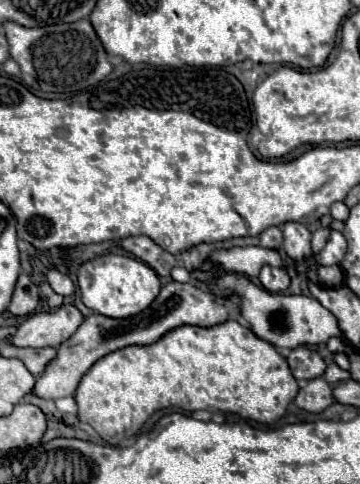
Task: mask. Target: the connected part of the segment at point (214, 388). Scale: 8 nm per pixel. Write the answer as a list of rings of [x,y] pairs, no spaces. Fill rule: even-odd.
[[[229,318],[215,326],[177,326],[163,334],[159,340],[145,346],[125,346],[97,360],[81,378],[75,390],[75,402],[79,408],[79,420],[95,428],[95,432],[109,444],[117,446],[125,438],[137,434],[145,420],[161,408],[177,406],[187,412],[207,410],[209,412],[239,414],[243,418],[271,424],[279,420],[291,398],[295,398],[299,386],[293,378],[287,360],[261,338],[255,338],[249,328]]]

